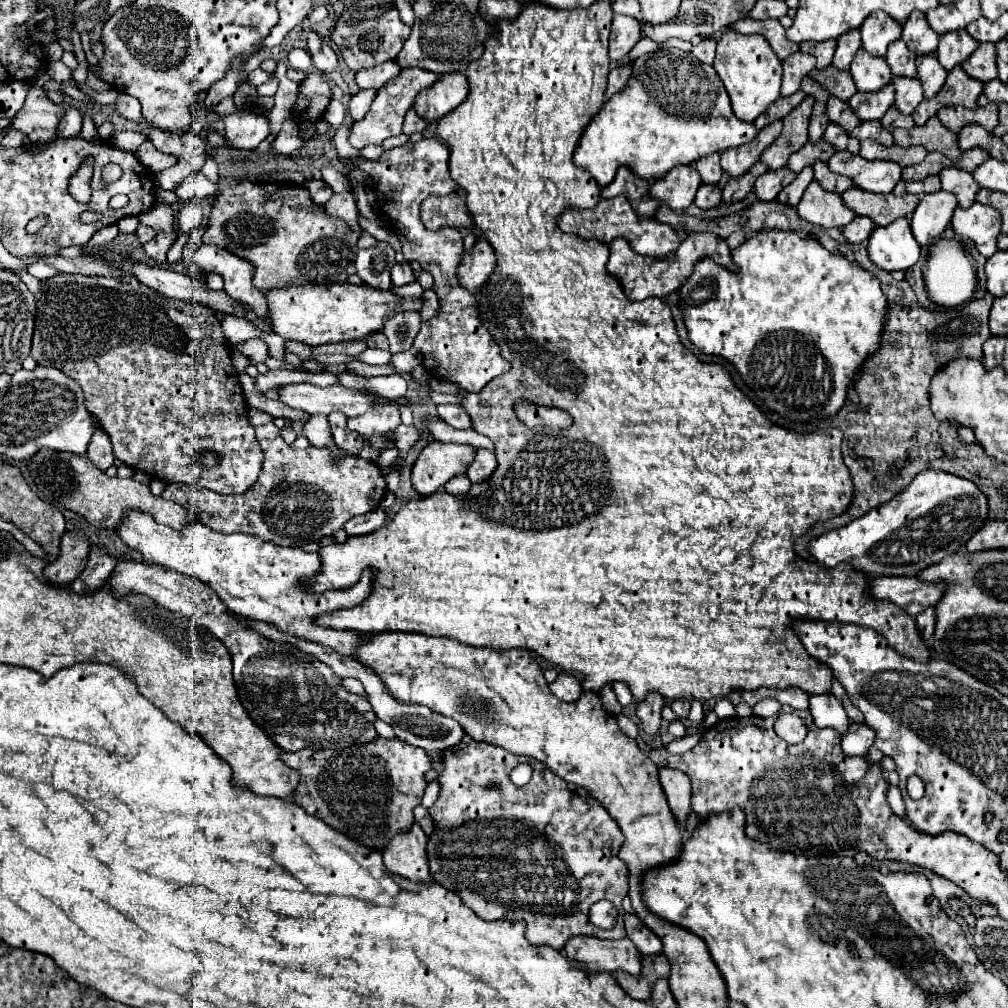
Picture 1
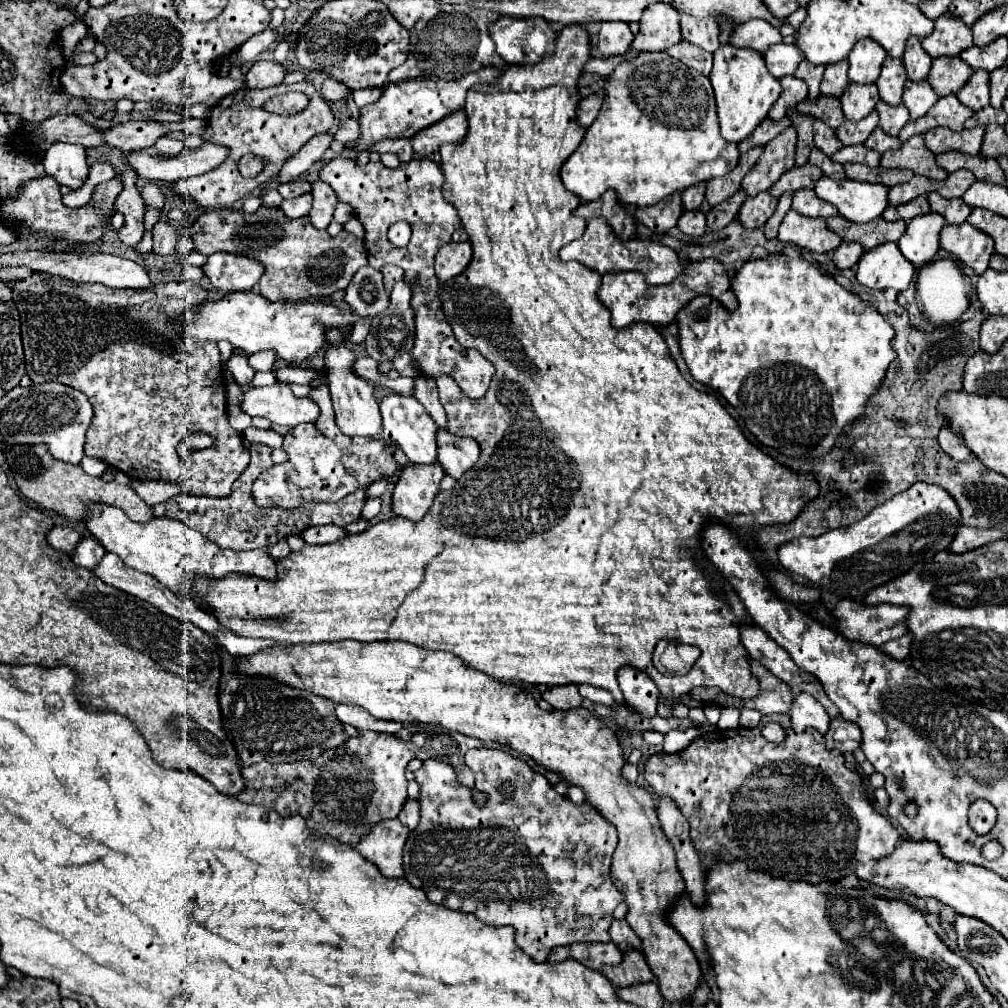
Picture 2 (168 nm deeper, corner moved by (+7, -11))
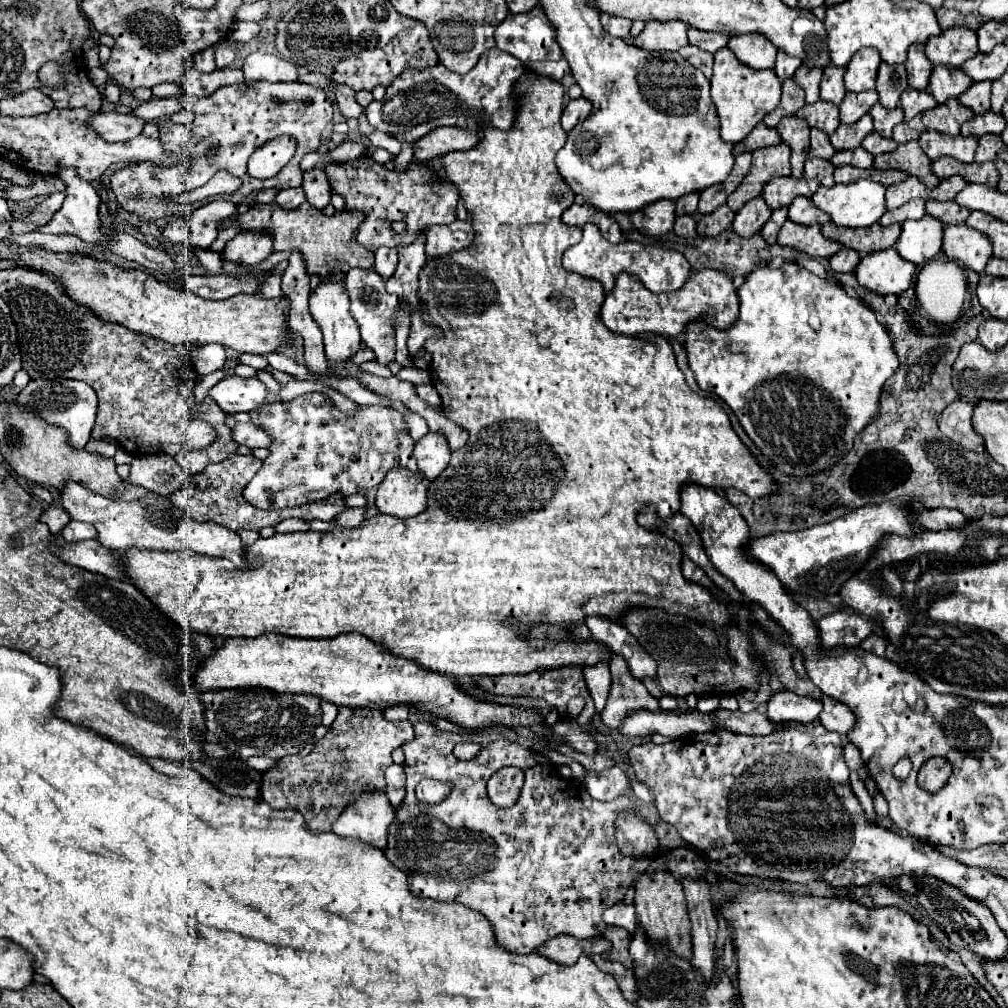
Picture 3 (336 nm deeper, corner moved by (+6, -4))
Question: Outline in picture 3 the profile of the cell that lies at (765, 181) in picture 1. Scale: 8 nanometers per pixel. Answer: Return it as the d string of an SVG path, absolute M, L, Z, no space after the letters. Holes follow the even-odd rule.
M756 197L752 201L748 201L734 217L732 221L732 229L736 235L740 237L752 237L754 233L758 233L762 229L762 225L770 219L772 211L766 205L766 201L762 197Z

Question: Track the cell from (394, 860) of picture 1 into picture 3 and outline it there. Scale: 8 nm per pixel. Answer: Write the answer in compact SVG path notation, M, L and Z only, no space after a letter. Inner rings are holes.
M364 793L340 813L340 819L332 823L332 831L384 849L392 817L394 811L386 793Z

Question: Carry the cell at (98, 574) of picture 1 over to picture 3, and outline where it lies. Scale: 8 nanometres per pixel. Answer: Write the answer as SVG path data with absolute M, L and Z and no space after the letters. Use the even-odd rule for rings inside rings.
M70 521L70 525L62 529L62 537L70 543L82 539L96 539L96 535L98 531L92 527L92 523L82 523L82 521Z

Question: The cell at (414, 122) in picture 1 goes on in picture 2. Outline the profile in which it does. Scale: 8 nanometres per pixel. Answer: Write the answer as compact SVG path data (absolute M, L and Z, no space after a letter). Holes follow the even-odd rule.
M383 140L373 146L375 152L383 154L383 152L393 152L399 156L399 160L411 160L413 158L413 148L411 148L411 140Z

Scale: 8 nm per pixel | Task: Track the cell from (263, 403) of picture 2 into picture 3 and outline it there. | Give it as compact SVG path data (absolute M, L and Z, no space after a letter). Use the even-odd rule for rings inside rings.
M228 375L218 385L214 385L208 393L222 411L238 413L238 411L256 411L268 399L268 389L258 377L238 377Z

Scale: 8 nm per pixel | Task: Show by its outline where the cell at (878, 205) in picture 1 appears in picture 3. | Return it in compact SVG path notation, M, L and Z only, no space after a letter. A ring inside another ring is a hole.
M828 221L822 225L822 235L826 239L838 241L844 247L858 251L860 255L868 255L868 253L892 247L900 237L900 225L894 223L888 227L882 227L876 223L876 225L870 225L864 229L844 229L844 227L838 227L832 221Z

